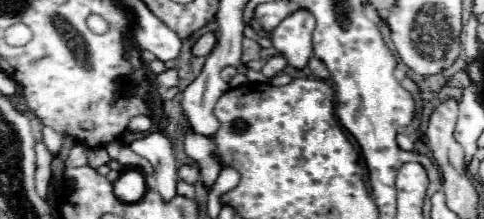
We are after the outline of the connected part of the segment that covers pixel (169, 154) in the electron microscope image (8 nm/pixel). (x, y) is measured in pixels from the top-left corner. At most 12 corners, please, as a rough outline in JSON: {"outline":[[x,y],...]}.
{"outline":[[154,130],[130,148],[154,166],[156,190],[176,196],[176,154],[170,138]]}

